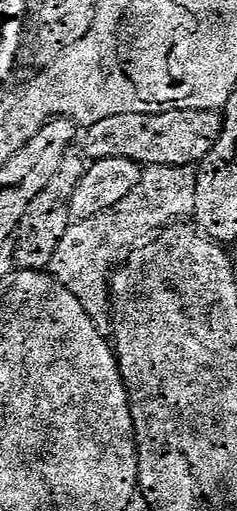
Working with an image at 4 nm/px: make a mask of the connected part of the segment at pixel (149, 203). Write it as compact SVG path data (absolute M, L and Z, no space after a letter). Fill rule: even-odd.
M157 164L144 167L141 182L137 182L137 186L133 186L133 190L129 190L129 194L125 194L117 206L109 206L109 210L101 214L88 220L75 220L68 226L53 254L49 271L70 292L77 294L96 322L102 321L103 311L112 303L109 285L116 265L152 234L194 217L198 178L198 171L191 166Z

